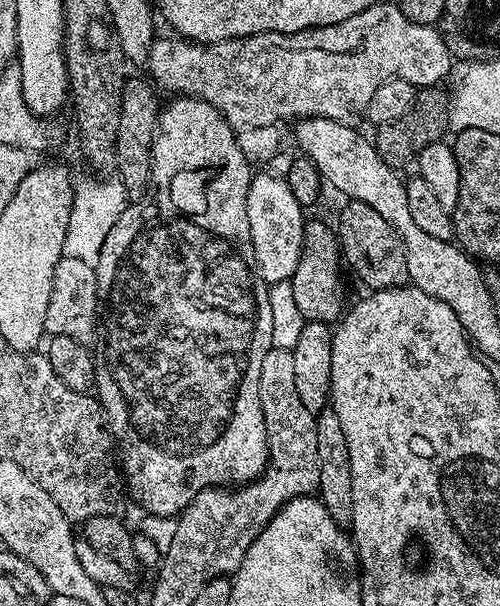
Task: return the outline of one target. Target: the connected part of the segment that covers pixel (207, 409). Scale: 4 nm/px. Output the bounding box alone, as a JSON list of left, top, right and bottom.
[92,96,273,519]

